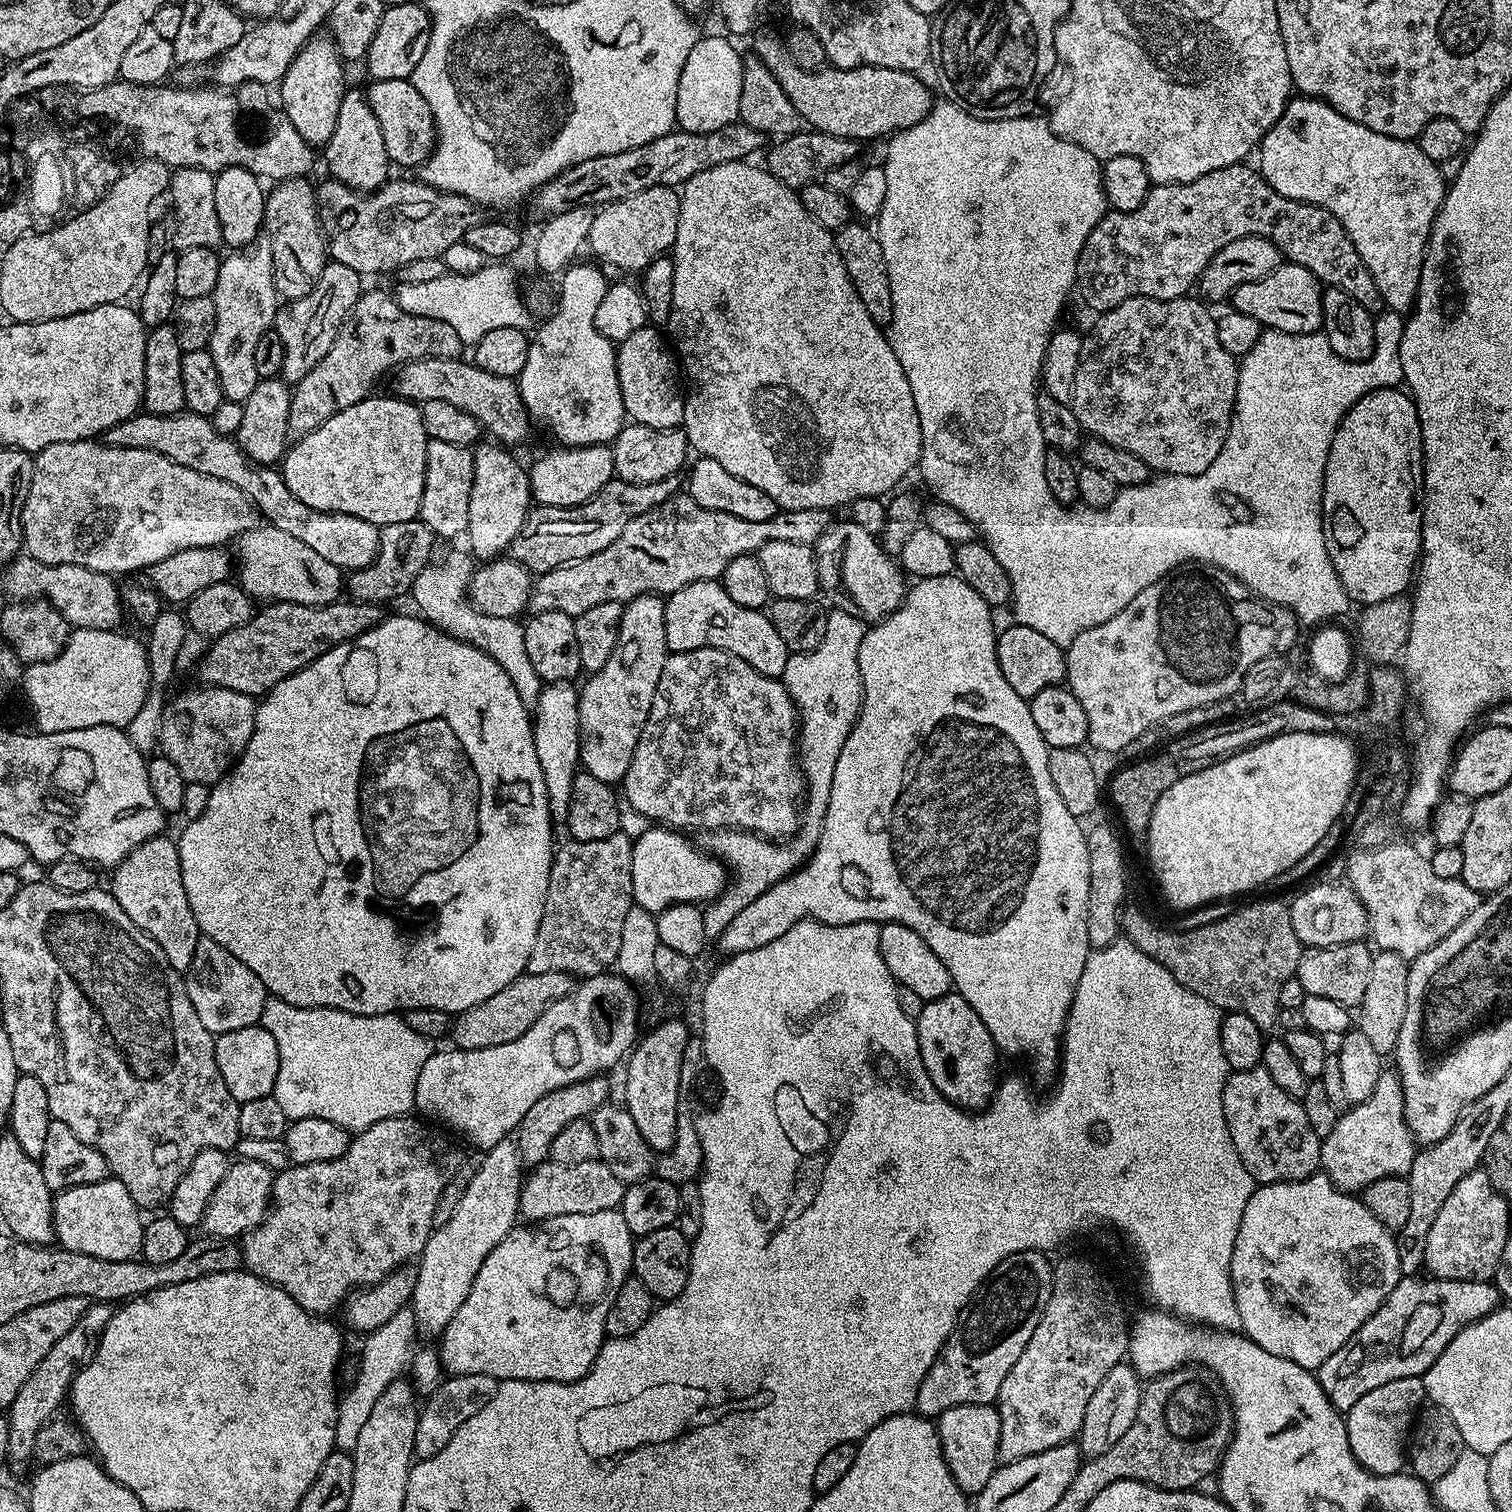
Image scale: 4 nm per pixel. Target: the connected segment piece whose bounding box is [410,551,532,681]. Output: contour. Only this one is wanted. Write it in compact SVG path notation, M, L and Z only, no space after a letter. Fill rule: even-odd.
M467 551L464 552L452 552L445 560L437 559L427 564L422 574L414 578L410 600L416 603L415 611L429 624L436 625L441 632L447 632L455 640L472 644L490 654L490 658L494 658L498 666L502 666L502 670L506 670L506 674L510 674L515 681L518 670L532 669L526 654L524 624L519 619L494 618L473 606L468 599L468 583L472 580L474 560Z

